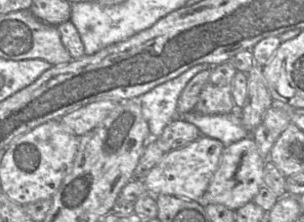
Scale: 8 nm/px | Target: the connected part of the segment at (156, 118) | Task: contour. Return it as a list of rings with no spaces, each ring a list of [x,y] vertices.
[[[198,64],[178,77],[157,85],[138,98],[142,113],[148,123],[151,139],[159,137],[164,128],[177,118],[177,103],[186,84],[202,70],[211,68],[208,64]]]

